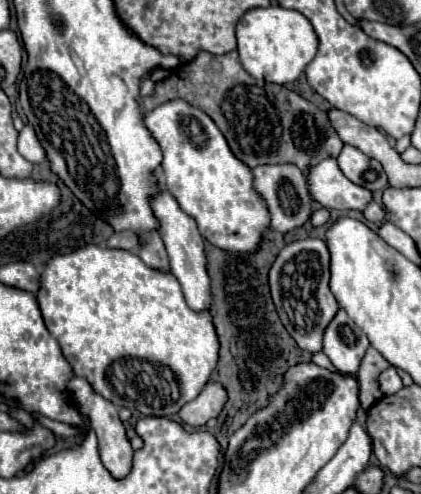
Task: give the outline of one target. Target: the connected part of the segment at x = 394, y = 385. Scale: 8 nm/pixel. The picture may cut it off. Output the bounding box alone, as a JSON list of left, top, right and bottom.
[380,366,402,394]

